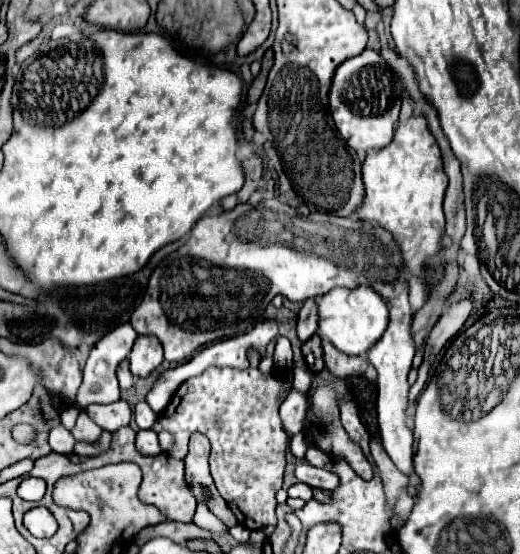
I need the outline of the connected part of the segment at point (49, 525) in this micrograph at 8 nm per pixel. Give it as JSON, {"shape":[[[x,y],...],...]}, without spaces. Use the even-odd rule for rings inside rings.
{"shape":[[[38,506],[26,512],[23,524],[37,538],[51,538],[57,532],[55,516],[44,506]]]}

